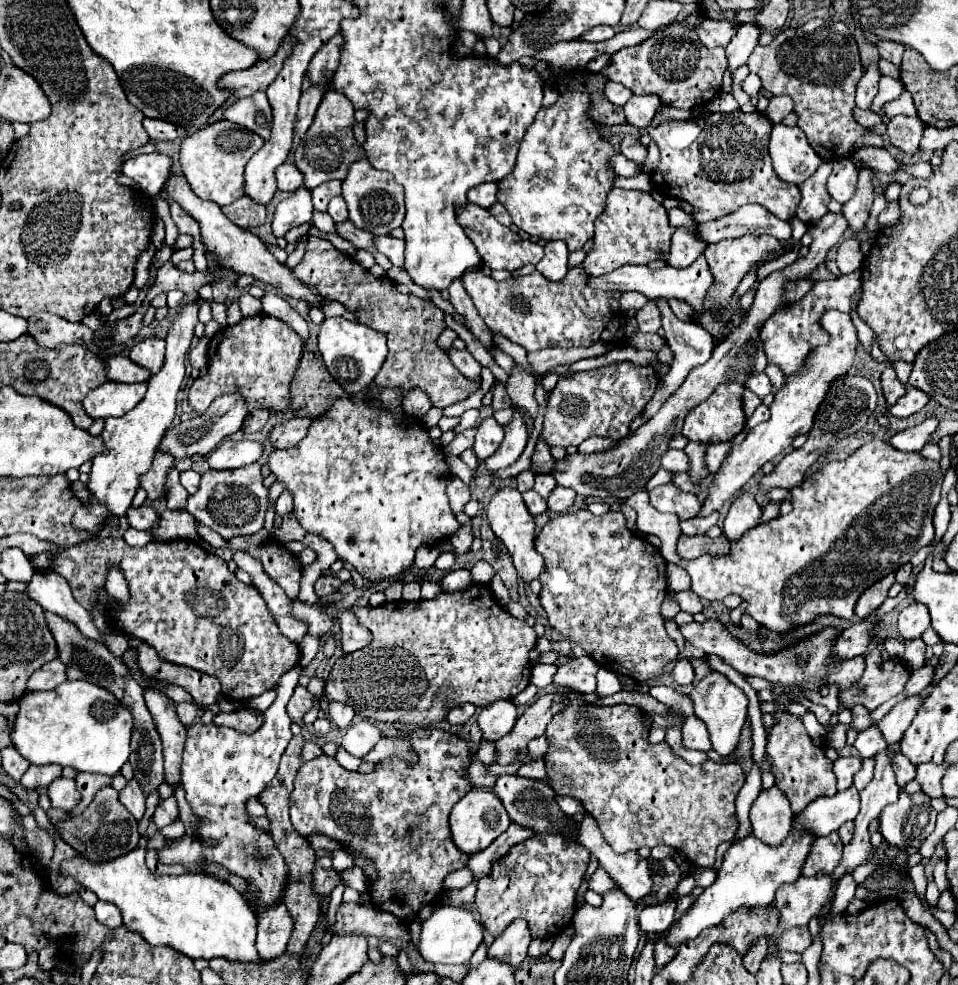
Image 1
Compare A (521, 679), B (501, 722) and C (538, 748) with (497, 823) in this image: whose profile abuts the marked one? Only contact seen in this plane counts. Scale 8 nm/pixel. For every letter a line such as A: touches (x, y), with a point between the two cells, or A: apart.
A: apart
B: apart
C: apart

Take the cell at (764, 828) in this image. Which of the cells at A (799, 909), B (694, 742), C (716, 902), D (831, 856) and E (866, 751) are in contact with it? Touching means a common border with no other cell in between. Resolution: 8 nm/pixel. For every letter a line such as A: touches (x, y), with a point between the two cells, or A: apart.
A: apart
B: apart
C: touches (770, 845)
D: apart
E: apart

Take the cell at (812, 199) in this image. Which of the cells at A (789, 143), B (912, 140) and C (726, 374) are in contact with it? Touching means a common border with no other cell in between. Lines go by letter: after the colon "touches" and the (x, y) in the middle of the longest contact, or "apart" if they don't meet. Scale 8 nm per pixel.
A: touches (811, 174)
B: apart
C: touches (819, 219)

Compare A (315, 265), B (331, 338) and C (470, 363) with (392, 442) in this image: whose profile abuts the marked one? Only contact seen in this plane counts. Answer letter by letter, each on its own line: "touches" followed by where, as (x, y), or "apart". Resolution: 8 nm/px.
A: touches (389, 386)
B: touches (355, 396)
C: apart

